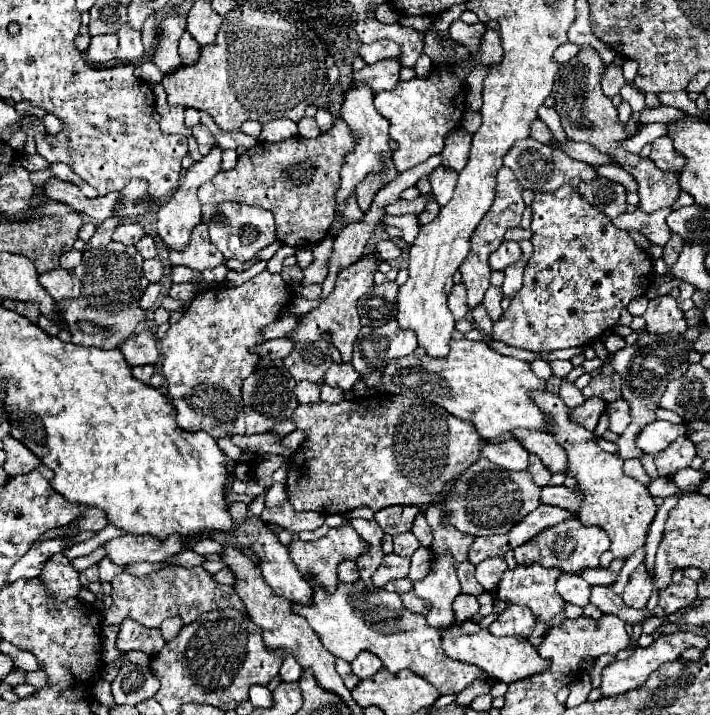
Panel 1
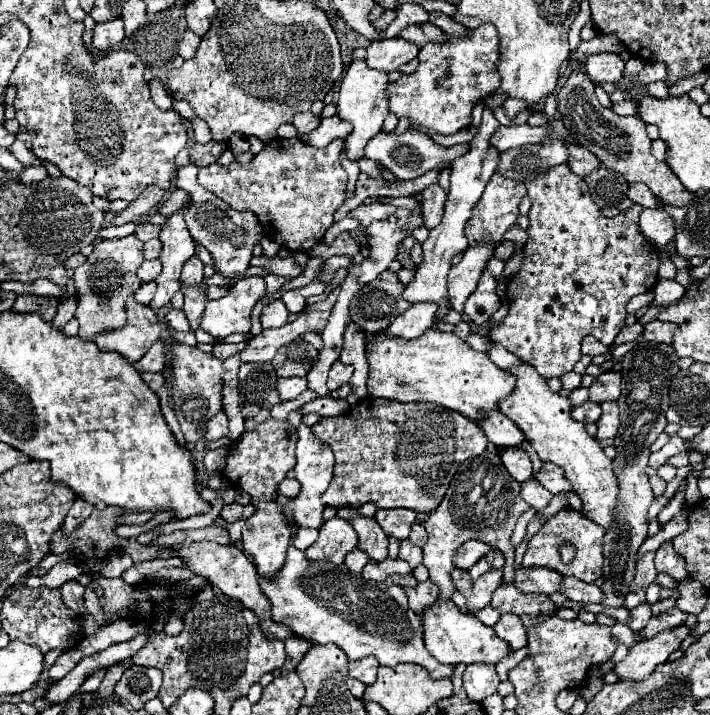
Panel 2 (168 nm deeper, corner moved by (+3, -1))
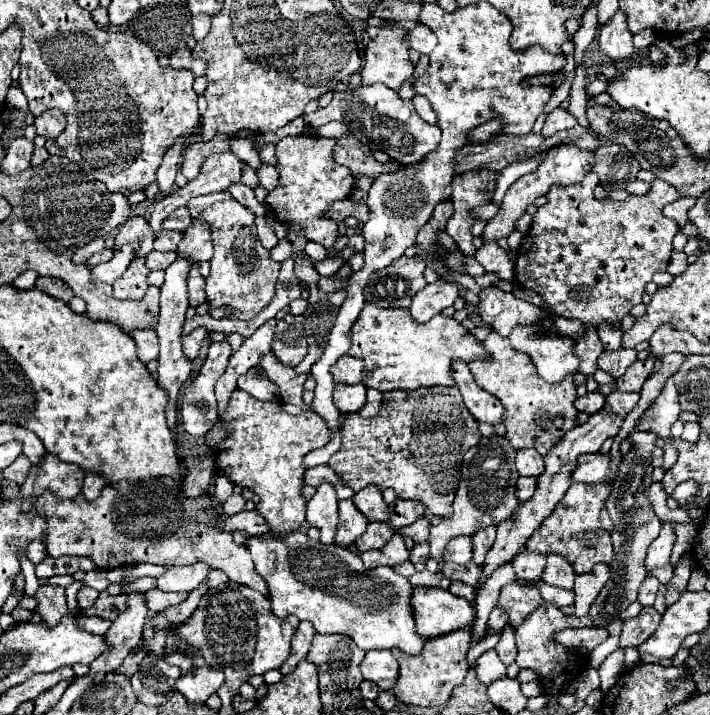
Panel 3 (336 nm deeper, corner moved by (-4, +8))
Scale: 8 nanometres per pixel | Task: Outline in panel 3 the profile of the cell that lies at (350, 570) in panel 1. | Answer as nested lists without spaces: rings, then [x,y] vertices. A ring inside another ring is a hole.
[[[371,522],[369,528],[365,530],[365,534],[359,536],[359,540],[355,540],[355,546],[359,552],[381,548],[383,544],[387,544],[387,540],[391,540],[391,536],[393,536],[393,530],[389,526]]]

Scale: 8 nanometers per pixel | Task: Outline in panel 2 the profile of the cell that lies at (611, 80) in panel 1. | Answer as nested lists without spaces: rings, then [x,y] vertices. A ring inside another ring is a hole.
[[[596,53],[596,55],[588,55],[586,73],[598,85],[602,81],[610,81],[610,83],[620,81],[622,79],[622,71],[624,71],[624,61],[620,59],[618,53]]]

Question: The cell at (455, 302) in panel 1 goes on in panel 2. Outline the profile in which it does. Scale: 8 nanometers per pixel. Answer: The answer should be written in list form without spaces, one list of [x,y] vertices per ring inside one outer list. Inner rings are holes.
[[[480,241],[464,251],[464,259],[454,265],[448,273],[448,295],[452,301],[452,309],[462,313],[466,299],[476,291],[476,285],[486,269],[486,263],[494,257],[496,251],[494,241]]]

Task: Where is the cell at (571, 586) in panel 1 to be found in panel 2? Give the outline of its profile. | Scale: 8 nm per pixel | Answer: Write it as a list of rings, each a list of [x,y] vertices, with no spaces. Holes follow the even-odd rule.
[[[518,567],[514,585],[524,593],[558,593],[556,585],[560,585],[560,573],[546,567]]]

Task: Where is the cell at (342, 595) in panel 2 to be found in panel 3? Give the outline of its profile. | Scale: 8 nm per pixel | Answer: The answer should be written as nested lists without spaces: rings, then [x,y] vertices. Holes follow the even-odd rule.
[[[291,532],[285,538],[273,538],[273,536],[259,536],[259,538],[249,538],[247,546],[251,550],[253,562],[257,572],[265,578],[269,586],[269,600],[271,600],[271,610],[279,618],[287,616],[297,616],[301,622],[307,620],[315,626],[319,634],[345,634],[351,636],[353,642],[361,650],[375,650],[375,648],[399,648],[405,654],[419,654],[427,638],[419,636],[415,630],[415,616],[411,612],[411,592],[413,586],[411,582],[387,570],[387,566],[375,570],[373,576],[367,574],[353,574],[343,568],[363,568],[359,554],[347,550],[347,548],[335,548],[327,546],[321,542],[311,542],[307,534],[303,532]]]

